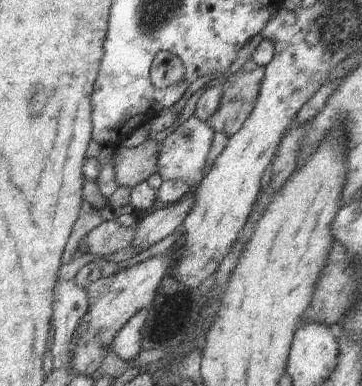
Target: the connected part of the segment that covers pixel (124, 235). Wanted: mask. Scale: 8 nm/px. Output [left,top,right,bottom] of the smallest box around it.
[80,219,140,256]

